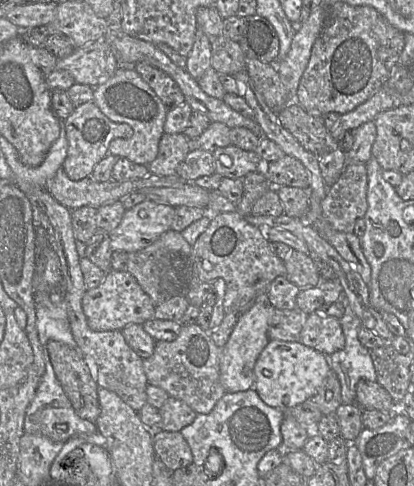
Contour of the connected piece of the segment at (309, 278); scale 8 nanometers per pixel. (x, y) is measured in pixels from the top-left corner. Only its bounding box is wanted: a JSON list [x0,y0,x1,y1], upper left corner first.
[283,249,321,289]

